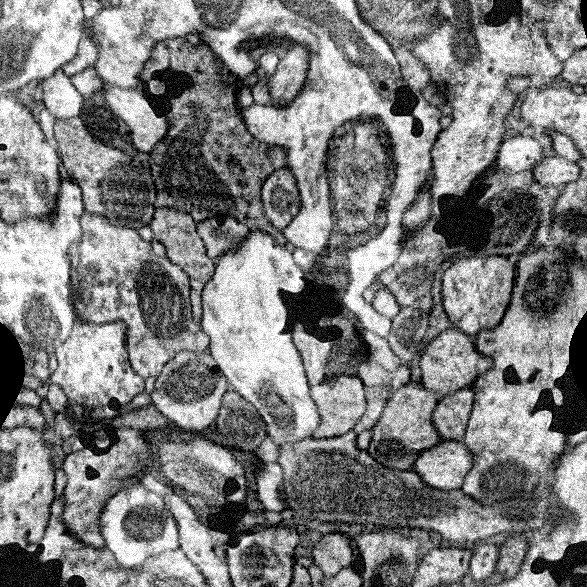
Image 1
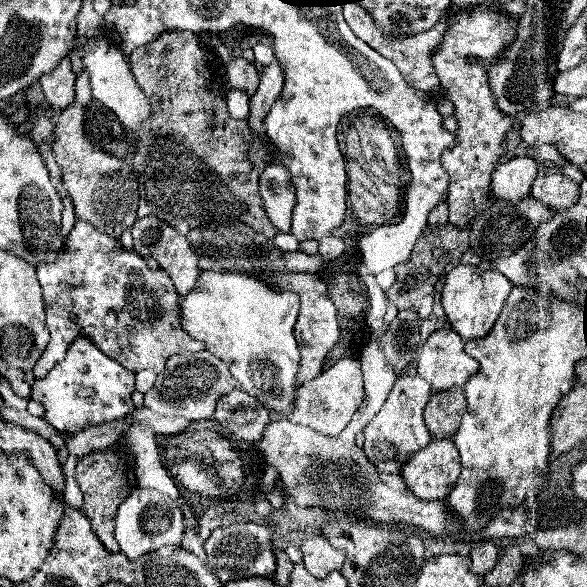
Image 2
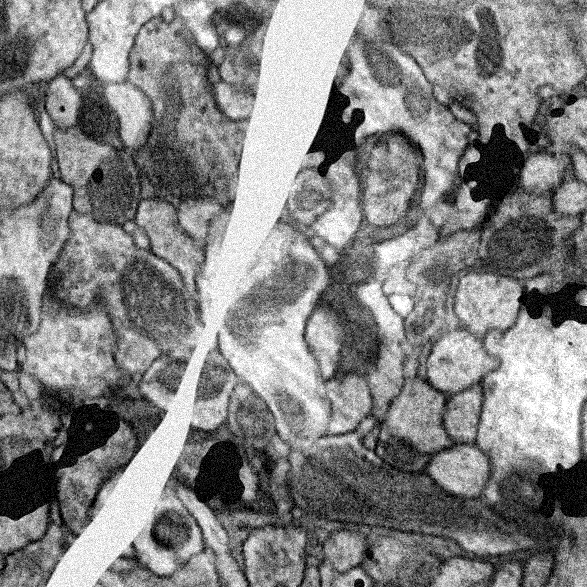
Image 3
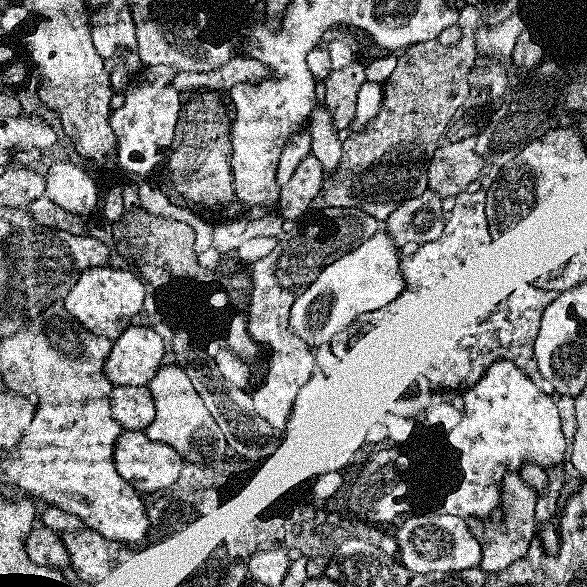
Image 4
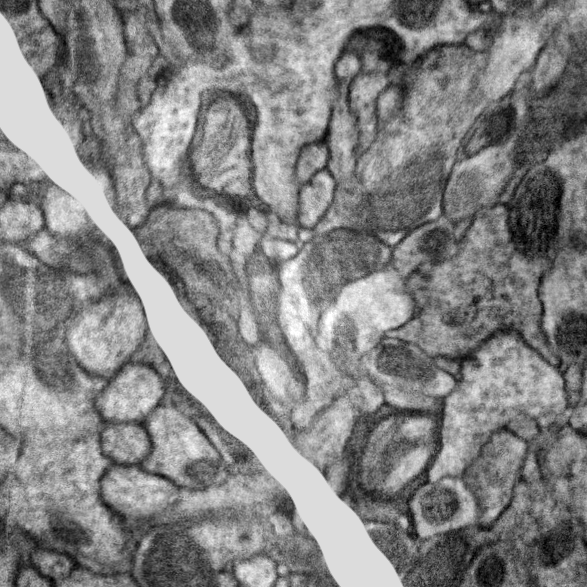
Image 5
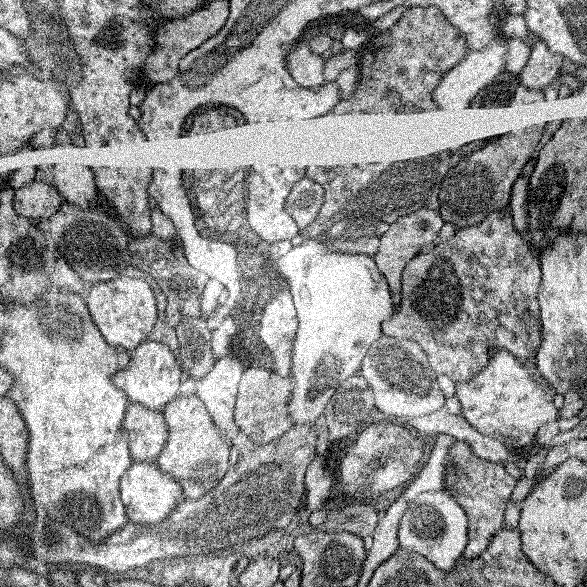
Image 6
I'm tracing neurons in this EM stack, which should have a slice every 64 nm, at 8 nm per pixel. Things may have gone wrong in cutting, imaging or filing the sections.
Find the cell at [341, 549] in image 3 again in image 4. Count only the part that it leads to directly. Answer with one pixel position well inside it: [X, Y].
[270, 567]

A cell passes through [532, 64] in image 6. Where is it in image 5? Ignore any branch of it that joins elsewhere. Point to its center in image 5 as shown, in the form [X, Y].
[547, 73]

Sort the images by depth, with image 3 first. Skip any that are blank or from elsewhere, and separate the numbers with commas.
3, 1, 6, 2, 5, 4

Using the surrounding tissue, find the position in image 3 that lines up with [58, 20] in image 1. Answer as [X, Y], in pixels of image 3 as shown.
[61, 23]

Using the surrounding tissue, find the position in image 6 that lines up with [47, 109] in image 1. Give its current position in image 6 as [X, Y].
[550, 85]

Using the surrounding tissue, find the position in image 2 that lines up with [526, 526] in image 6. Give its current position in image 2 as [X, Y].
[60, 516]

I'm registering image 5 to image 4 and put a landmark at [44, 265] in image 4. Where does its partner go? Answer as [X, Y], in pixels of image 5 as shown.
[45, 308]

